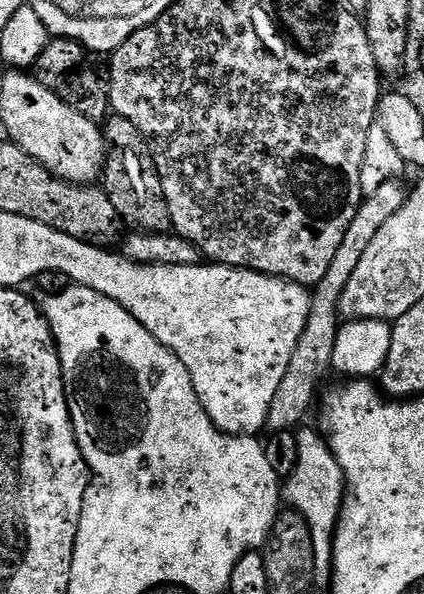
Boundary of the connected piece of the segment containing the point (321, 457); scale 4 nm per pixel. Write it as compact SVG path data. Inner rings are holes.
M309 431L296 432L297 459L287 479L289 484L285 487L285 499L291 506L297 507L298 513L305 518L305 523L309 526L309 535L313 538L312 558L315 560L316 570L328 572L331 567L337 517L347 488L341 468L334 461L328 448L322 442L320 444L317 441L318 436L315 433L314 435Z

